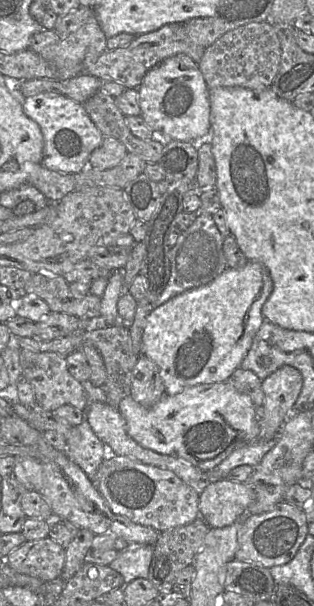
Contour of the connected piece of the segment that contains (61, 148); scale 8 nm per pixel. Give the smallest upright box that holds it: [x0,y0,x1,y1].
[23,94,104,174]

